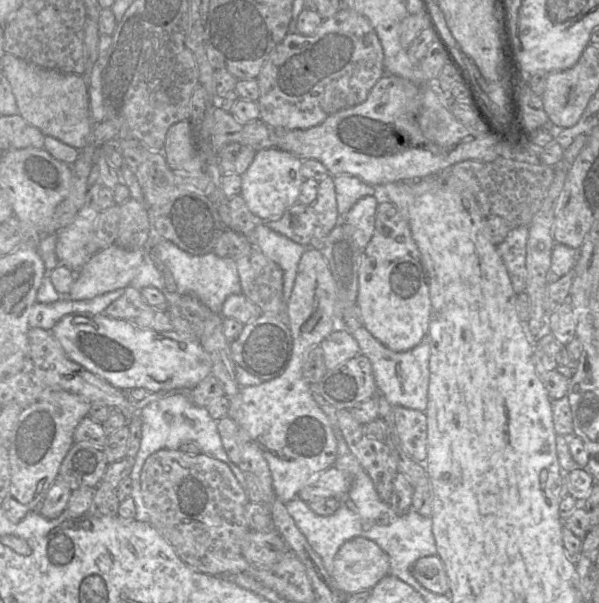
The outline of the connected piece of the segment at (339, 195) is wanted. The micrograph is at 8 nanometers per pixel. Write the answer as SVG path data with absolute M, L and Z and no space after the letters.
M337 175L333 177L339 216L342 218L353 205L365 196L378 195L378 188L365 183L356 176Z

